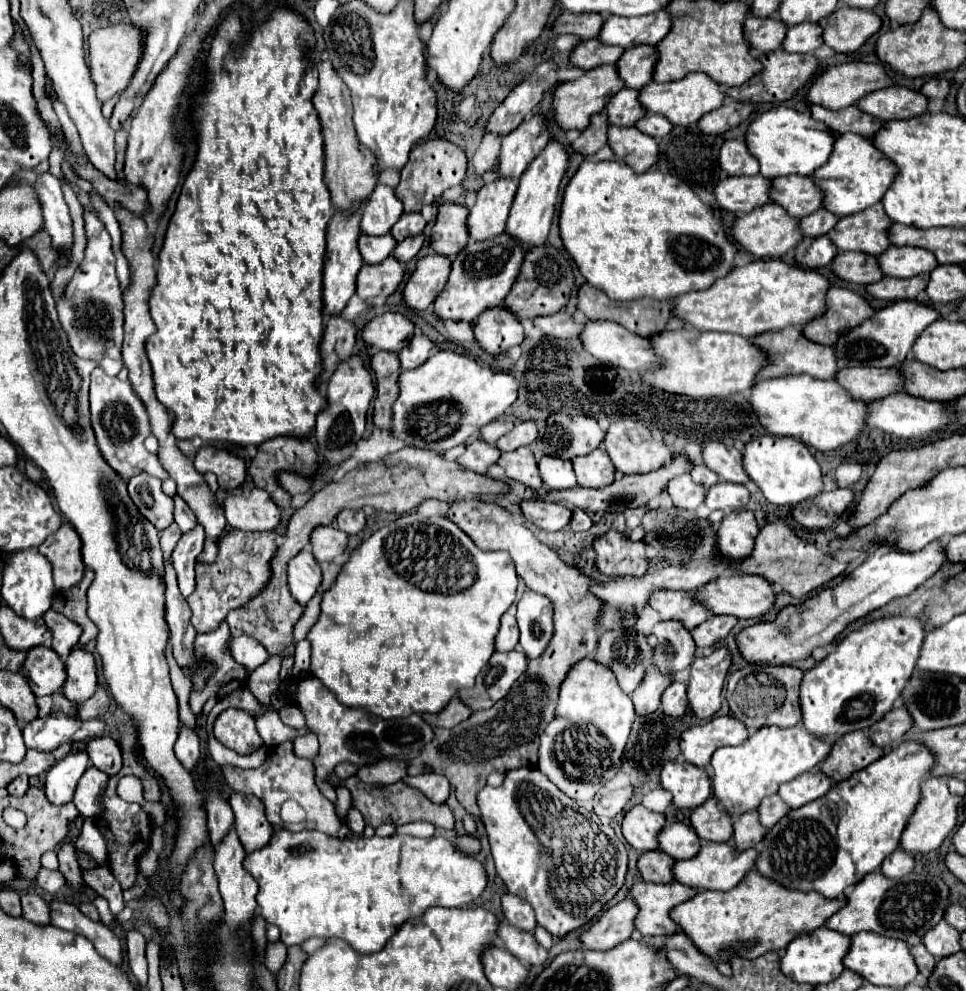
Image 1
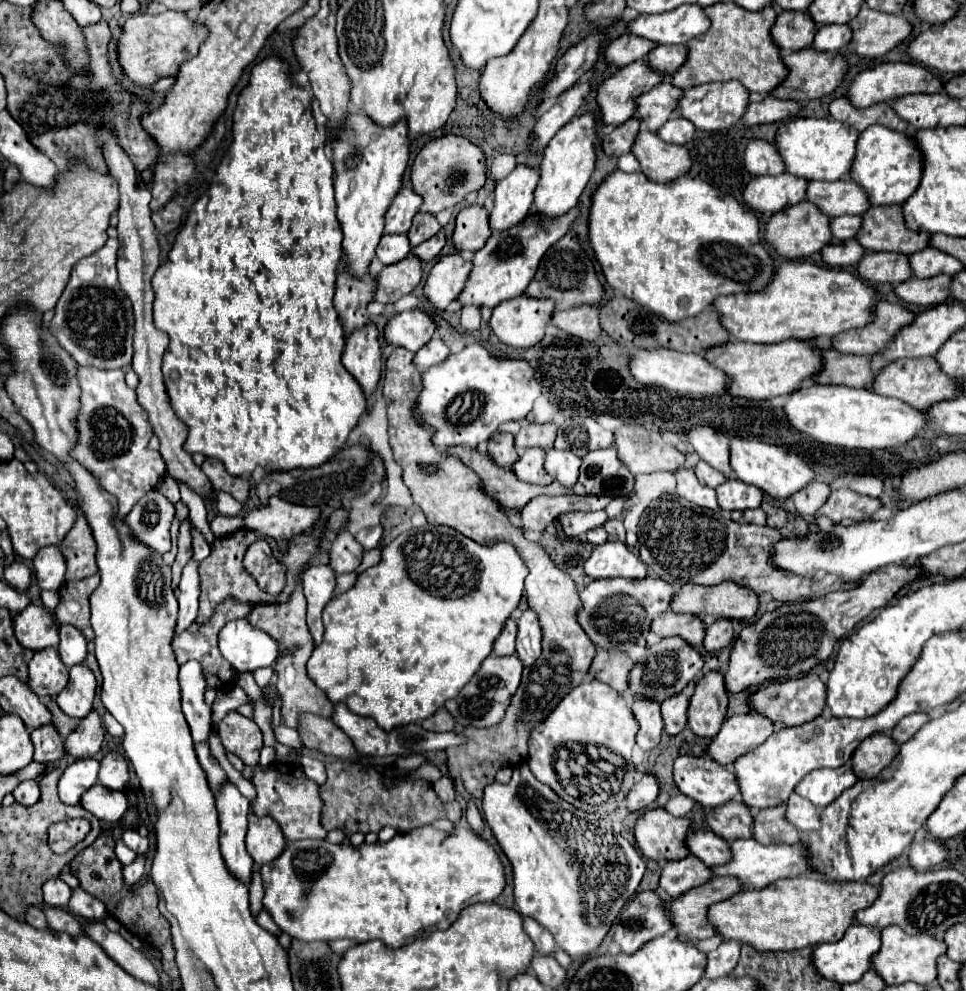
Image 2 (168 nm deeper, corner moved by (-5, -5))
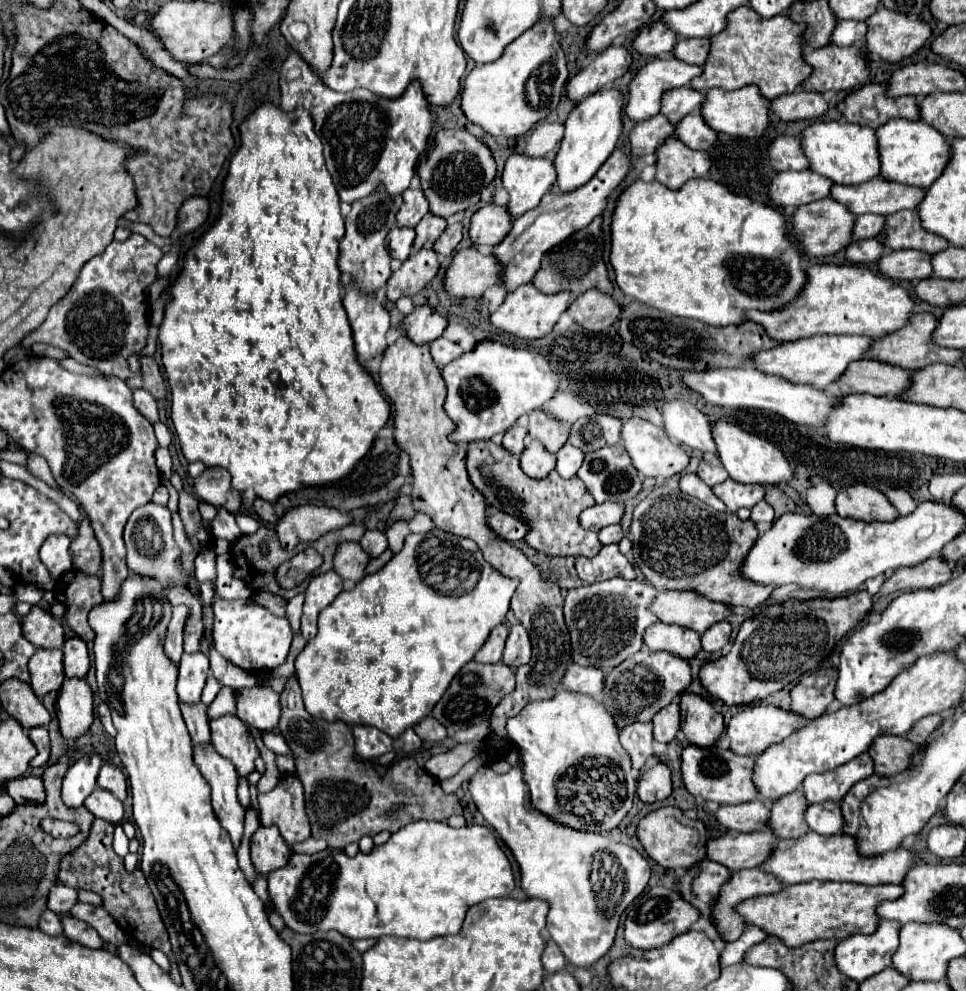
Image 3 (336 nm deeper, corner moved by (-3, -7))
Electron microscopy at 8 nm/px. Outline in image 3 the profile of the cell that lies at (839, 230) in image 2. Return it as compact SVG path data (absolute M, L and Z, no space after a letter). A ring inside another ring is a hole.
M859 215L853 225L853 237L855 239L877 237L877 233L881 233L883 229L883 223L885 223L885 217L881 215Z

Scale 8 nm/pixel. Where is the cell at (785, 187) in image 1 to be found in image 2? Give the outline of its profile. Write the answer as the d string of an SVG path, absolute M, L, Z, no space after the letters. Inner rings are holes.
M839 179L833 183L811 181L807 189L807 201L815 203L825 215L863 215L871 207L867 193L859 183L851 179Z

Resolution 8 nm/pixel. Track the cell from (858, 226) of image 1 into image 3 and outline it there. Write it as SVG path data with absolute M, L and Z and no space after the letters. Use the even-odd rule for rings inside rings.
M911 209L897 211L885 217L885 227L879 233L879 241L883 247L889 249L917 249L929 255L947 249L949 243L943 237L937 237L925 231L919 223L919 217Z

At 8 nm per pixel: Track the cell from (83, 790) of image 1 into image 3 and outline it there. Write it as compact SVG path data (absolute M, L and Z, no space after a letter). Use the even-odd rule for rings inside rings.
M95 789L83 803L97 819L105 819L109 823L119 823L123 819L123 803L113 797L113 793Z

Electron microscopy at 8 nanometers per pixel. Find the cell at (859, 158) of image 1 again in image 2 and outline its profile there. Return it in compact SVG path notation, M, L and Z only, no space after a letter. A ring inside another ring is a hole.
M883 125L867 127L859 135L857 155L851 167L851 179L861 183L869 195L871 205L891 205L891 203L905 203L921 181L923 169L923 155L917 147L917 141L911 131L891 131Z

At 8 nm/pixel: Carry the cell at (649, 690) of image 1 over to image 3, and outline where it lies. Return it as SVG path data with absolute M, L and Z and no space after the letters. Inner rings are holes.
M631 723L621 729L621 745L633 761L633 769L641 769L653 755L653 723Z

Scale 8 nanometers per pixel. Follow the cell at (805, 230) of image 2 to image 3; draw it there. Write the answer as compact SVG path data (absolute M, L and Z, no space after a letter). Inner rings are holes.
M825 197L821 201L797 207L793 213L791 225L793 225L793 237L799 241L801 249L809 257L825 257L825 255L833 255L849 245L853 221L855 221L853 213L849 213L841 203L833 201L831 197Z

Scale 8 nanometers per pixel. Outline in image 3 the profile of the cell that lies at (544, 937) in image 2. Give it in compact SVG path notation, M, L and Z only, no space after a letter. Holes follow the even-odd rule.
M547 939L547 943L545 943L541 961L543 961L543 967L547 973L557 973L557 971L565 969L565 957L563 957L561 949L551 939Z

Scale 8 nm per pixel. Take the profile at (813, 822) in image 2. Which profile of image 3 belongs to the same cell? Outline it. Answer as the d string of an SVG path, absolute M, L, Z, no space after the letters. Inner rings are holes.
M825 801L819 805L809 805L805 809L805 823L811 831L819 835L837 835L843 827L843 815L837 803Z

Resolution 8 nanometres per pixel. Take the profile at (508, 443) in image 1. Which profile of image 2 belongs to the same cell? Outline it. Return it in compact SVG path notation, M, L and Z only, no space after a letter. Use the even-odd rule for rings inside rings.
M529 423L515 435L515 447L519 451L527 449L527 447L551 449L553 443L555 443L555 435L557 435L557 425L555 423L545 423L545 425Z

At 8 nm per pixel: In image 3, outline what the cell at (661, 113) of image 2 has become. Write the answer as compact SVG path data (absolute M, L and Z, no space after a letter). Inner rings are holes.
M677 87L665 91L661 99L661 115L665 115L671 123L677 123L681 117L693 113L703 103L705 95L699 91L693 91L691 87Z

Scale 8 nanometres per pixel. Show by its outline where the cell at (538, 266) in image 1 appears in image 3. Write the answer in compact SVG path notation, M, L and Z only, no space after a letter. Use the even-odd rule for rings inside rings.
M595 217L585 229L573 233L569 239L565 239L561 245L555 245L549 253L545 253L541 261L541 269L533 277L533 285L541 289L541 293L561 293L569 291L573 297L593 289L599 289L601 293L611 295L613 283L607 275L607 267L603 263L603 237L601 237L601 217Z

